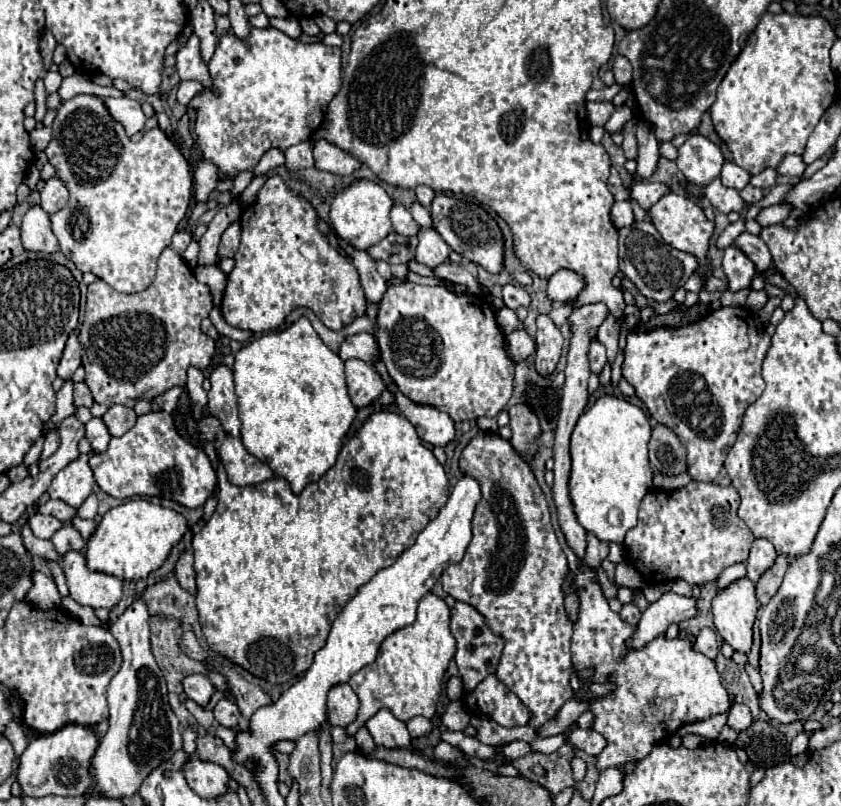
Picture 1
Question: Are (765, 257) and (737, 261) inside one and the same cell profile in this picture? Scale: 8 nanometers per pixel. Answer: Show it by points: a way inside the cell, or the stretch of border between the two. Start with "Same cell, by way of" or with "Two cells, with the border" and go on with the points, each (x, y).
Two cells, with the border (733, 244), (735, 244), (737, 248), (740, 248), (747, 255), (747, 258), (749, 258), (749, 260), (751, 260), (751, 262), (755, 264), (756, 271)

